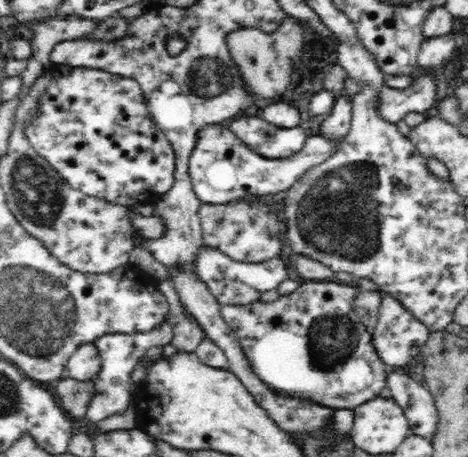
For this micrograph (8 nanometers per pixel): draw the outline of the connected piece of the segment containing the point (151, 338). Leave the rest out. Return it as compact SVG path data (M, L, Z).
M169 312L164 318L150 330L133 333L114 333L98 337L94 342L99 350L102 362L99 371L90 379L92 383L91 397L86 405L84 413L87 419L99 421L110 415L123 411L131 399L131 393L134 391L136 384L133 383L131 373L134 373L137 362L140 357L149 349L162 347L171 344L173 339L173 322Z

